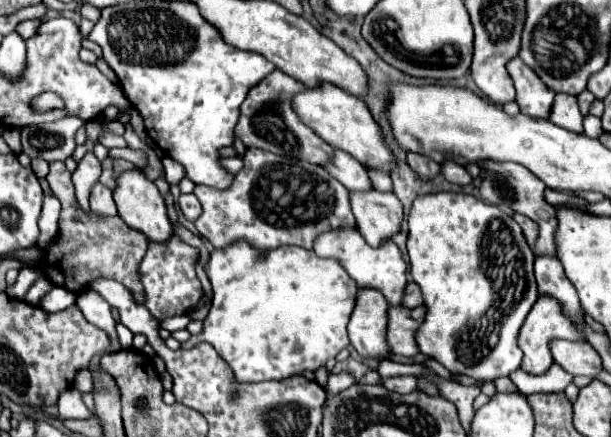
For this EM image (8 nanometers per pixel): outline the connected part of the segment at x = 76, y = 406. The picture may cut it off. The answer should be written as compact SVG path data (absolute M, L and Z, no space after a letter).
M69 387L61 393L59 401L57 401L57 409L59 409L59 417L75 417L75 419L87 419L91 417L89 409L85 407L85 403L81 401L81 393L75 387Z

